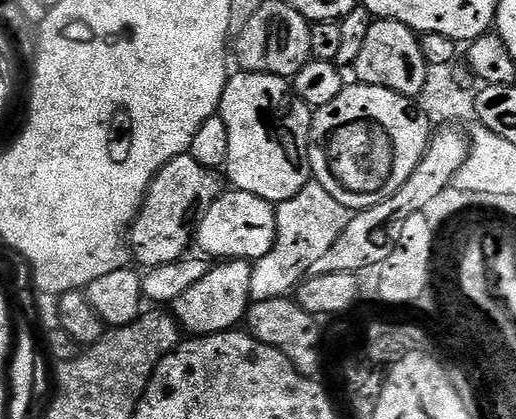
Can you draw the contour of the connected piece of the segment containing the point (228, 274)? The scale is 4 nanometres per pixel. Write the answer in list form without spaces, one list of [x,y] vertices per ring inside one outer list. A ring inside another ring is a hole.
[[[228,260],[208,267],[205,278],[189,286],[189,290],[185,290],[185,294],[175,300],[173,315],[180,329],[192,337],[232,331],[238,325],[235,323],[238,320],[240,323],[246,317],[252,303],[251,269],[252,265],[245,260]]]

